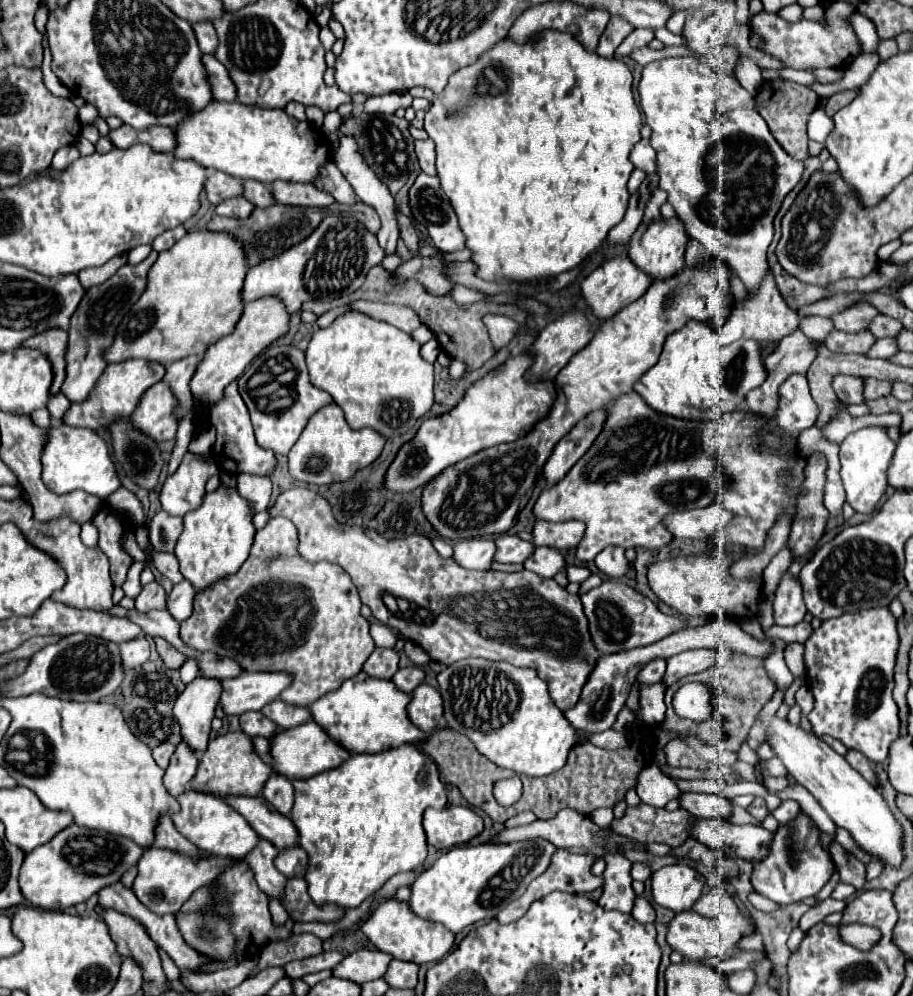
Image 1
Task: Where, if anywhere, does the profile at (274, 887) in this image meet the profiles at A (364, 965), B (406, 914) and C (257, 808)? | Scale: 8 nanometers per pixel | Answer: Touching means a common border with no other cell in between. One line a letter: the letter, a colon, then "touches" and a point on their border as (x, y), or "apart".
A: apart
B: apart
C: touches (271, 843)

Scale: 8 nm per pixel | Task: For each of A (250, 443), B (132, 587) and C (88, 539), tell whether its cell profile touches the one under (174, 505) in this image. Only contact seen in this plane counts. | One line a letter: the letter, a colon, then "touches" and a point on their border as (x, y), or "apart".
A: touches (215, 464)
B: apart
C: apart

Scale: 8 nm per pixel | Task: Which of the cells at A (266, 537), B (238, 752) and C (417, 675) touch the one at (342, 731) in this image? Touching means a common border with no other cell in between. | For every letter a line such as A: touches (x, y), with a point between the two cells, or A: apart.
A: touches (334, 690)
B: apart
C: touches (398, 688)

